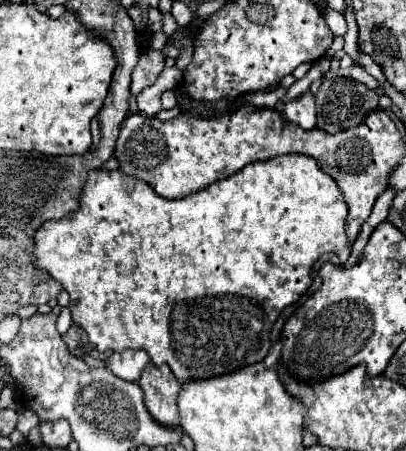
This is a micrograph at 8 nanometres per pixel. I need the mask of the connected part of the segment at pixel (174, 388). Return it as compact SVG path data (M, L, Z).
M148 363L138 385L144 391L144 403L148 413L160 423L178 427L180 415L178 415L178 393L182 385L178 379L174 379L174 373L166 369L166 365L156 367L154 363Z

